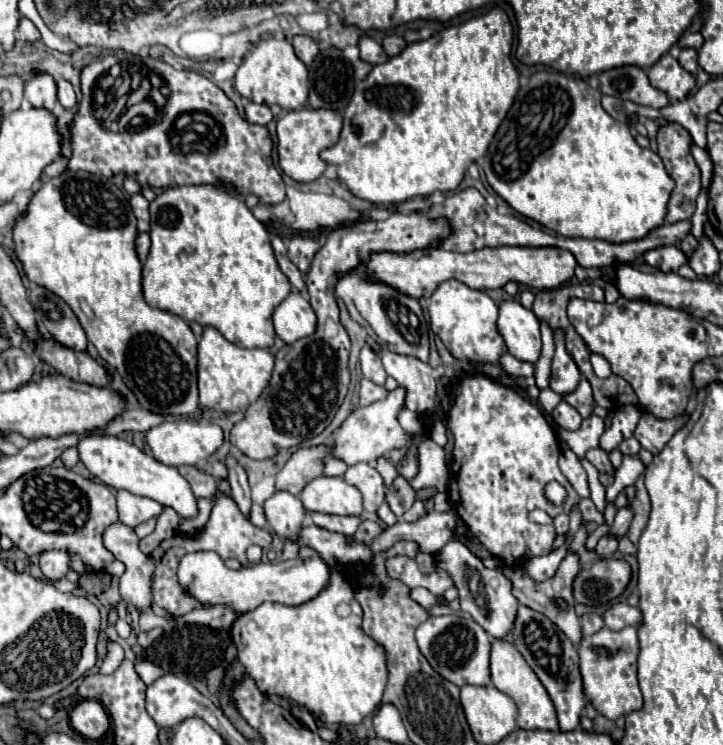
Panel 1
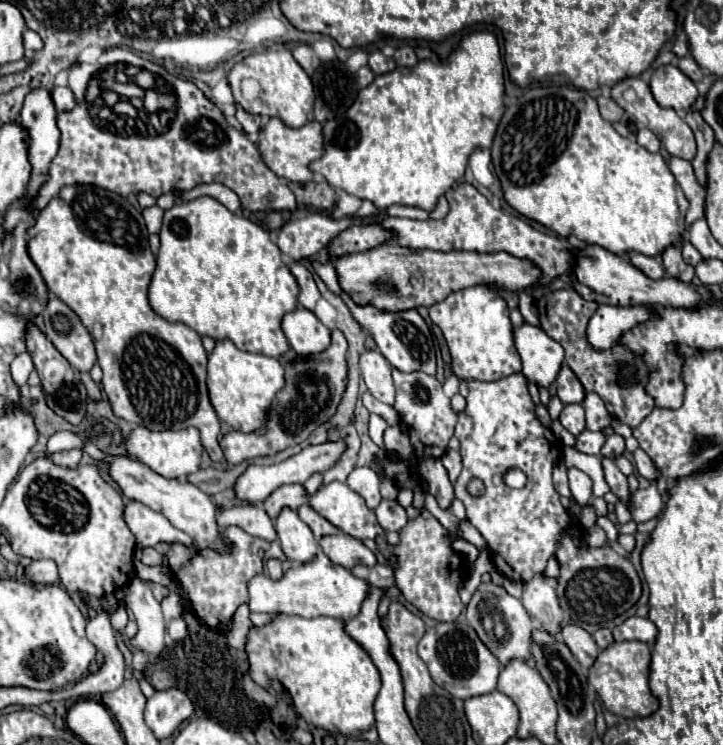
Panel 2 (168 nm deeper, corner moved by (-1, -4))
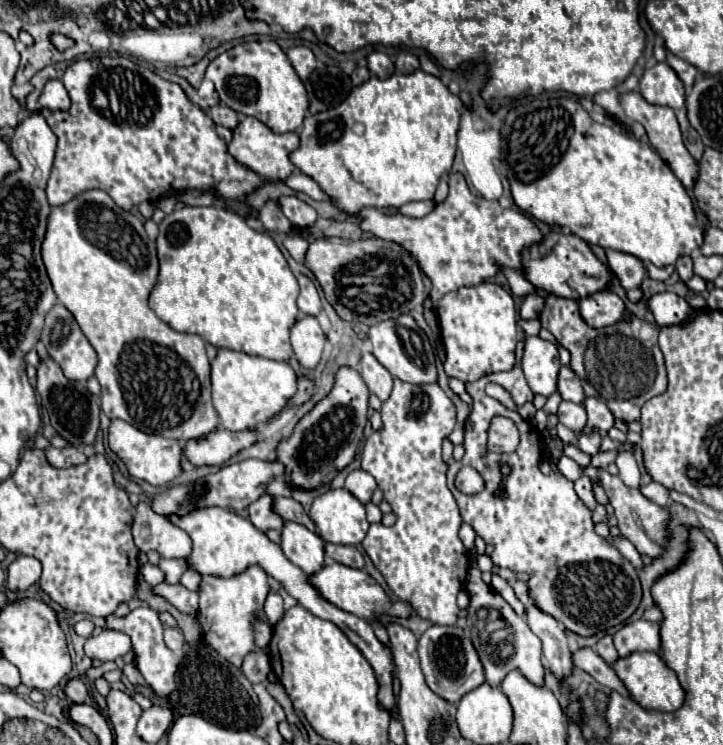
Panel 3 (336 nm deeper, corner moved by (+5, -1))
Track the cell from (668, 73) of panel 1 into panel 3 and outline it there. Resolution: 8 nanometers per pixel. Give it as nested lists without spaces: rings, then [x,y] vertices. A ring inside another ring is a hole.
[[[658,62],[652,68],[644,70],[640,78],[640,94],[650,104],[660,104],[670,108],[684,106],[684,84],[666,62]]]

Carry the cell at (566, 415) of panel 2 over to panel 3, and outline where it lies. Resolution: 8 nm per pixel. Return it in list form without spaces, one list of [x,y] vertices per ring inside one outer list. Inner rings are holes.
[[[562,402],[558,408],[558,420],[570,428],[572,432],[582,432],[586,426],[586,410],[582,404],[574,404],[574,402]]]

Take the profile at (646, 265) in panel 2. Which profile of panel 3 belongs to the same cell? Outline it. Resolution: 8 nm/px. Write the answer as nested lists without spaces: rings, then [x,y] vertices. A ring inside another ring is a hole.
[[[606,250],[608,268],[614,274],[614,278],[620,282],[620,286],[626,290],[626,296],[630,300],[630,294],[640,294],[640,282],[646,276],[646,270],[642,262],[636,256],[618,252],[618,250]]]

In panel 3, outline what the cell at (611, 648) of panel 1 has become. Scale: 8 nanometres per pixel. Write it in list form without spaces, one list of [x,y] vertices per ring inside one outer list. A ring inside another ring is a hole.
[[[634,652],[628,658],[618,658],[612,668],[616,670],[618,678],[626,684],[626,688],[632,694],[632,700],[638,702],[646,710],[658,710],[658,712],[674,712],[684,702],[684,688],[678,682],[678,676],[672,668],[666,666],[662,656],[658,652]]]

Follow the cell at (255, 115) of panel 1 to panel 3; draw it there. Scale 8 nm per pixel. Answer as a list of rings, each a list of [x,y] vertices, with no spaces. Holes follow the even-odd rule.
[[[218,104],[218,106],[210,106],[206,108],[206,114],[218,124],[218,126],[224,126],[224,128],[234,128],[238,124],[238,114],[224,106],[224,104]]]

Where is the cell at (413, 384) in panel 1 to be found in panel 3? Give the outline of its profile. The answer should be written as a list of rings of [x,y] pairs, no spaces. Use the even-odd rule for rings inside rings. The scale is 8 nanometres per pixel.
[[[396,378],[392,394],[386,402],[382,402],[380,412],[382,412],[382,428],[376,430],[364,442],[362,470],[366,470],[376,478],[378,488],[384,494],[384,500],[392,506],[396,524],[390,528],[382,524],[372,524],[370,530],[366,532],[366,538],[362,540],[362,548],[366,550],[374,566],[380,570],[394,596],[400,600],[408,600],[416,615],[432,620],[434,624],[454,626],[460,610],[456,604],[456,596],[464,588],[468,576],[468,564],[470,564],[468,552],[458,536],[462,524],[458,504],[446,486],[448,464],[442,460],[442,440],[456,426],[456,408],[438,384],[416,386]]]

